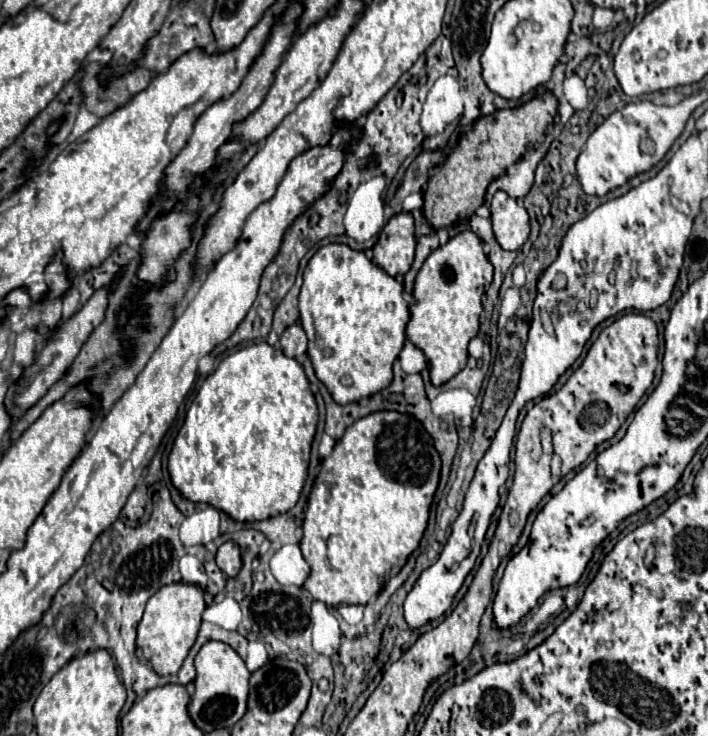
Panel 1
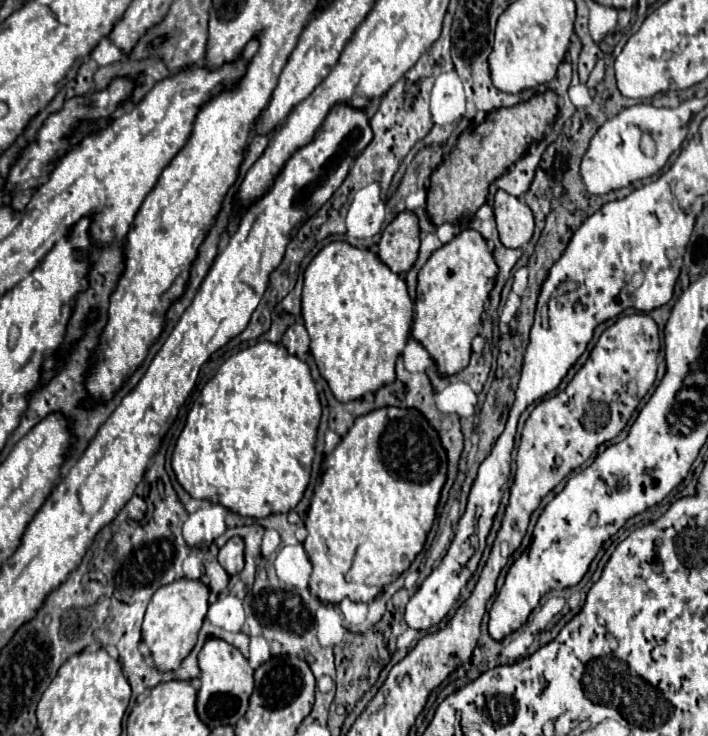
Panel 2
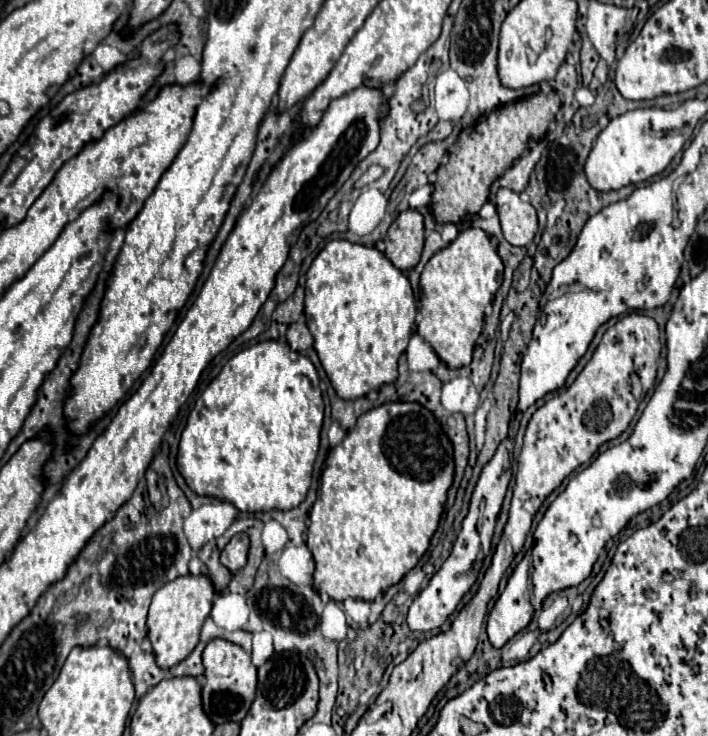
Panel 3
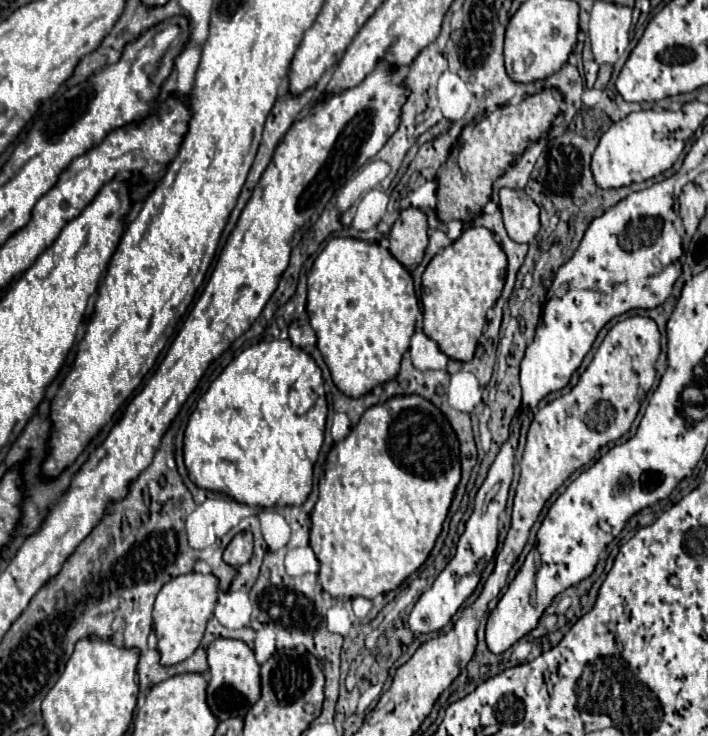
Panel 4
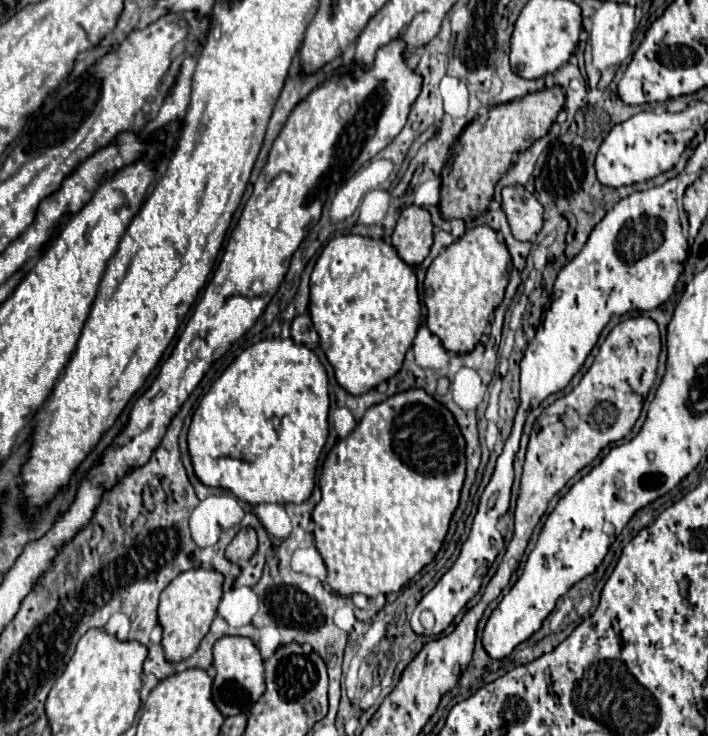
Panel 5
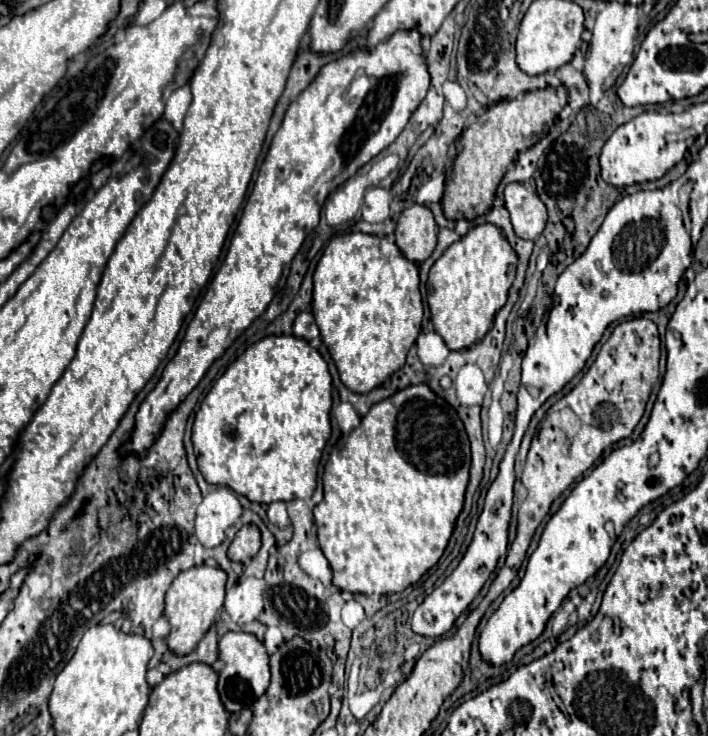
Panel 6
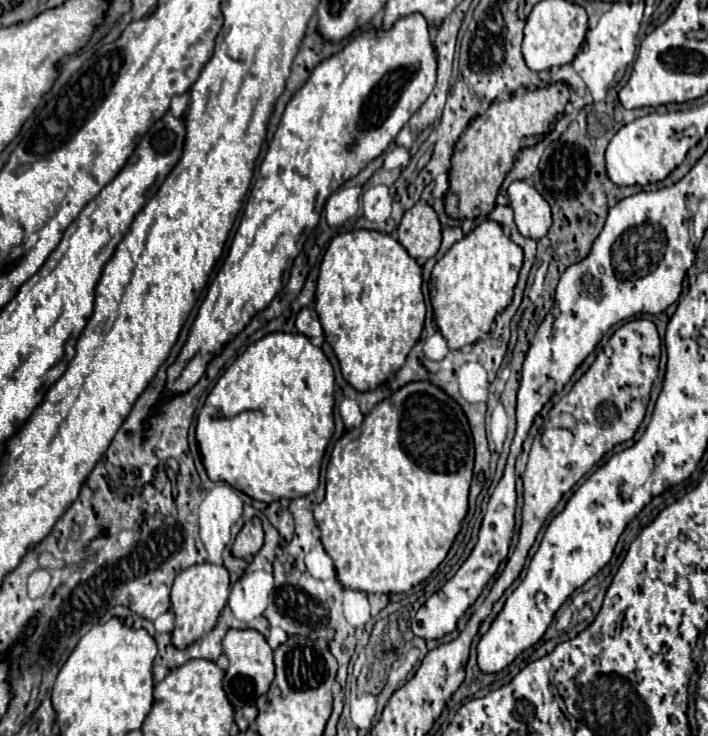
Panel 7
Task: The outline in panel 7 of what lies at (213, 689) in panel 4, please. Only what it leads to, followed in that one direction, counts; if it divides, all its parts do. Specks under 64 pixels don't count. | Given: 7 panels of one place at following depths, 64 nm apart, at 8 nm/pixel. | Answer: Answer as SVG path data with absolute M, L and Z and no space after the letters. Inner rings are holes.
M228 630L228 634L222 640L224 654L230 662L228 670L224 672L222 688L234 708L242 708L248 704L254 704L272 684L274 676L274 664L272 664L272 648L268 646L266 638L260 636L256 630Z

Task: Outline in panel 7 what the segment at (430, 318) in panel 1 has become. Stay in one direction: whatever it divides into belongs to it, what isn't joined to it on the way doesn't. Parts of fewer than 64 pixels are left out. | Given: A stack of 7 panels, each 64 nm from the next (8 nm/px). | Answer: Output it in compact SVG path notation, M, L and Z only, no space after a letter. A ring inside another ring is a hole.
M486 220L456 242L436 262L432 270L436 286L432 310L438 330L446 338L450 350L460 350L466 344L474 344L490 332L496 314L500 314L512 302L522 260L522 248L502 232L498 222Z

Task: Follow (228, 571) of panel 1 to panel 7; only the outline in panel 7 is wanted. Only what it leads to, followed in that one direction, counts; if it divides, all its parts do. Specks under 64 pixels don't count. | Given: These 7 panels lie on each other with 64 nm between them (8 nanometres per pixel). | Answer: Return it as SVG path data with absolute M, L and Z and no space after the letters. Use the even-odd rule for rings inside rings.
M252 518L238 532L238 536L232 544L232 556L250 560L254 554L258 554L258 550L262 548L262 542L264 542L262 524L260 524L258 518Z

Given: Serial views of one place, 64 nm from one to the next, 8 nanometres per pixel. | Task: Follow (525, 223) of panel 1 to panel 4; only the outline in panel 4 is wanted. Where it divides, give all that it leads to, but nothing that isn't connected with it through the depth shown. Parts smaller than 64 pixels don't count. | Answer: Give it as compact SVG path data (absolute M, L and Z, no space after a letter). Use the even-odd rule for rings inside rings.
M512 188L500 190L500 212L504 218L504 228L508 236L518 244L532 244L536 232L540 230L540 208L524 196L524 190L516 192Z

